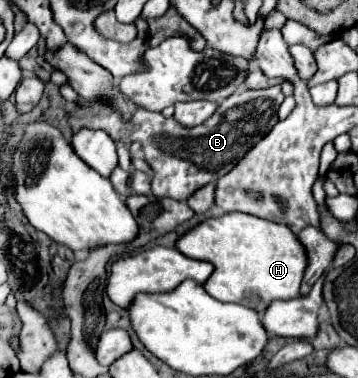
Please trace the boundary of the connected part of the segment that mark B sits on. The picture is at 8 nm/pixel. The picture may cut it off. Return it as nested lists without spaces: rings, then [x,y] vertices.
[[[273,85],[267,89],[247,89],[243,93],[235,93],[221,101],[217,111],[199,127],[187,129],[185,125],[165,119],[161,113],[145,111],[137,107],[129,121],[123,121],[109,105],[95,105],[95,101],[79,99],[75,107],[69,111],[67,121],[73,133],[79,129],[103,129],[115,141],[123,143],[141,143],[145,161],[153,169],[151,191],[155,197],[171,197],[175,201],[187,201],[199,187],[217,181],[223,173],[229,173],[259,139],[263,139],[277,119],[277,107],[283,103],[285,95],[281,85]]]

